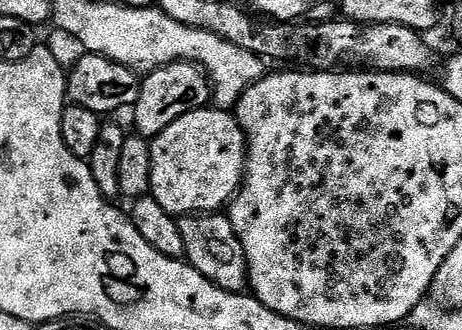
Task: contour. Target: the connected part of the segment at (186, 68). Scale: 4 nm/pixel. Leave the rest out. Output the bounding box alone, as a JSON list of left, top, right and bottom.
[133,61,213,139]

